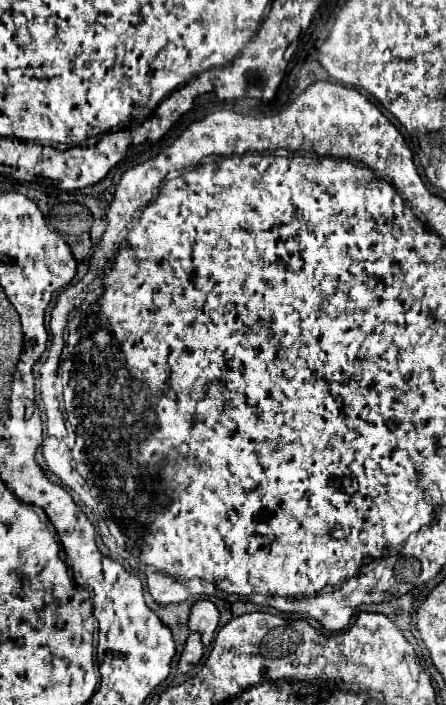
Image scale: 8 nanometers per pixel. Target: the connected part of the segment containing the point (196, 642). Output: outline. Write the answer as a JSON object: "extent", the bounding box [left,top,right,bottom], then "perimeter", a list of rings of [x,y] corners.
{"extent":[178,632,204,674],"perimeter":[[[192,632],[192,634],[188,636],[188,640],[186,640],[184,652],[182,652],[182,656],[180,656],[178,670],[184,672],[184,674],[190,672],[190,670],[202,660],[202,656],[204,656],[204,644],[202,644],[202,640],[200,640],[200,634]]]}

